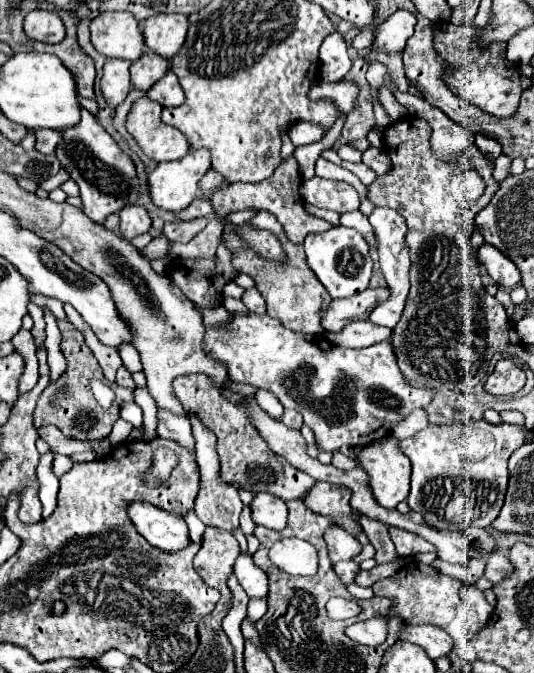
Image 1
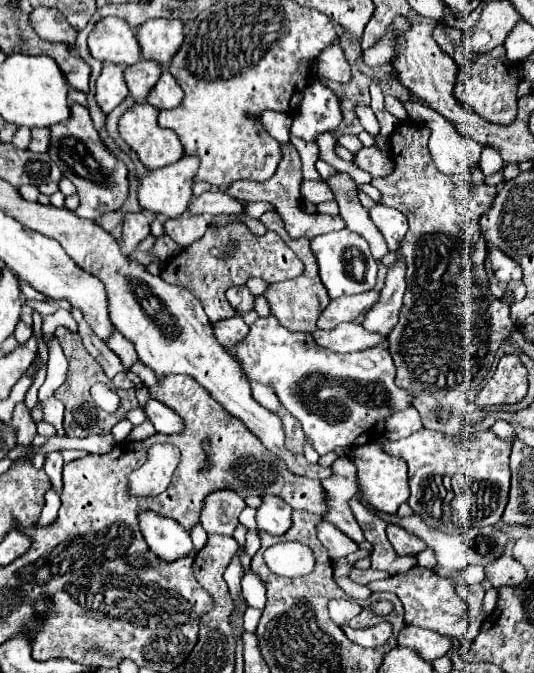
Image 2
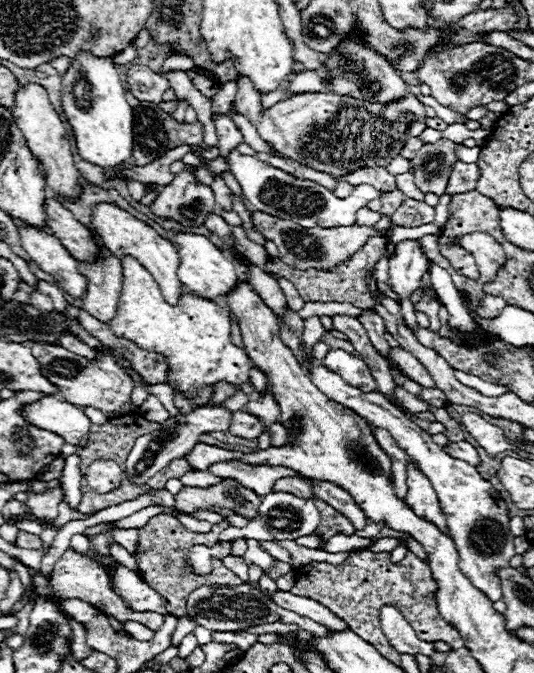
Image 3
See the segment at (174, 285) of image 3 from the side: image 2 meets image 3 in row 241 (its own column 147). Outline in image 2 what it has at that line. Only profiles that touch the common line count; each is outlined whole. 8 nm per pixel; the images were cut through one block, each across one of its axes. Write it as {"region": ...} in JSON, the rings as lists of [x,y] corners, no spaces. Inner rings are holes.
{"region":[[[140,102],[140,104],[134,104],[118,122],[118,130],[122,134],[122,138],[126,140],[126,144],[138,152],[140,160],[144,162],[144,166],[148,170],[156,170],[160,166],[168,166],[172,162],[178,162],[182,156],[184,156],[184,146],[180,142],[180,138],[176,136],[174,130],[170,128],[162,128],[158,126],[158,114],[160,110],[154,108],[152,104],[148,102]]]}

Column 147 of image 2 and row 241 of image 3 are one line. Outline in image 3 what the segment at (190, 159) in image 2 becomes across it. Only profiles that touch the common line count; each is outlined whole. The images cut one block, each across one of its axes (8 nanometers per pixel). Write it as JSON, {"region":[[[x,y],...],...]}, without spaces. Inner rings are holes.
{"region":[[[174,234],[174,242],[178,246],[180,254],[180,282],[184,284],[186,292],[196,294],[200,298],[216,302],[220,296],[230,294],[236,284],[238,284],[238,274],[236,274],[236,264],[224,256],[222,250],[218,250],[206,236],[198,234]]]}

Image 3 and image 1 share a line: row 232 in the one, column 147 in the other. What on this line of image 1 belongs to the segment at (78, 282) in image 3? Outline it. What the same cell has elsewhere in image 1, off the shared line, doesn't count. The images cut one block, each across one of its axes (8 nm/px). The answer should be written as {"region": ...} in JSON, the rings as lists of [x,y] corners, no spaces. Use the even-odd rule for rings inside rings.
{"region":[[[156,14],[140,24],[144,44],[150,52],[170,60],[184,44],[188,18],[182,14]]]}

